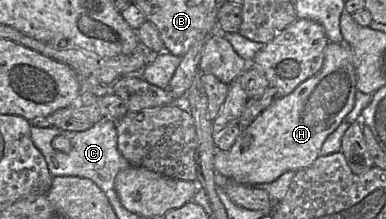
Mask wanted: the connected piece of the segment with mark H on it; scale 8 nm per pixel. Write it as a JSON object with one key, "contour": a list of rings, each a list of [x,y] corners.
{"contour":[[[345,41],[329,42],[324,51],[321,70],[300,83],[295,90],[264,109],[255,120],[243,128],[232,147],[217,151],[214,155],[214,168],[223,177],[241,184],[271,183],[287,171],[298,171],[313,164],[320,156],[326,138],[344,121],[352,110],[357,92],[357,75],[353,54]]]}

